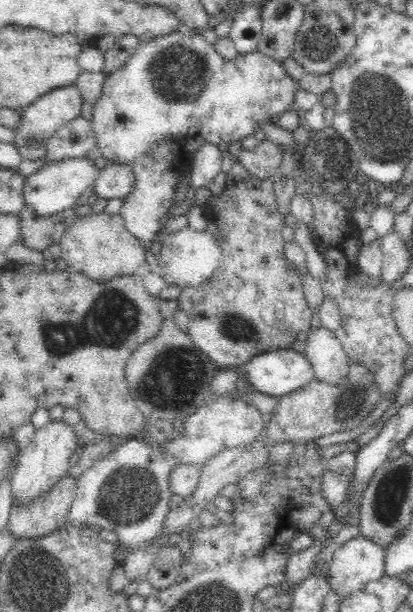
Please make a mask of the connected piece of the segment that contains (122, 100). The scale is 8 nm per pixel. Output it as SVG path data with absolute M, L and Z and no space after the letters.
M183 26L178 33L140 41L123 66L105 74L103 95L93 106L90 119L98 145L102 148L102 157L108 158L110 164L122 163L134 169L136 183L132 193L124 197L125 204L120 211L128 232L142 243L151 242L167 222L167 209L174 204L172 187L179 175L192 169L192 153L199 145L240 142L258 130L259 121L271 121L272 117L288 111L298 90L299 83L286 75L281 61L258 51L226 61L216 51L212 39Z

